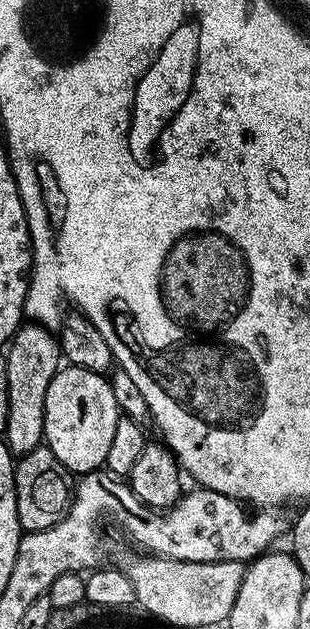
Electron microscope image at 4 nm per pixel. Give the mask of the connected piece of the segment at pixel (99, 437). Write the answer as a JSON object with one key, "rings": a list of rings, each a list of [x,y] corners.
{"rings":[[[65,364],[47,388],[44,441],[70,474],[89,474],[104,467],[107,452],[111,452],[111,439],[115,436],[118,417],[115,392],[109,378],[87,368]]]}

